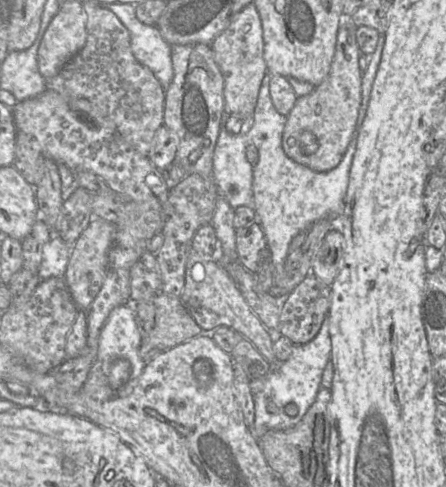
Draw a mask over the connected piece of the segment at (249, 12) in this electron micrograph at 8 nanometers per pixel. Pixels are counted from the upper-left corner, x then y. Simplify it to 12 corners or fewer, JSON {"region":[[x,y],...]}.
{"region":[[245,6],[210,44],[224,113],[252,117],[262,79],[260,17]]}

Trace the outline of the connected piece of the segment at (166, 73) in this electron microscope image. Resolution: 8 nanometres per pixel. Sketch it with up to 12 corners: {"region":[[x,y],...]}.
{"region":[[99,3],[126,27],[134,57],[166,91],[171,46],[141,23],[134,4]]}

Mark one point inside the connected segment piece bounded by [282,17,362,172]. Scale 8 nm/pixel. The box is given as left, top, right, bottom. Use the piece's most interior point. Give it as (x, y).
(320, 126)

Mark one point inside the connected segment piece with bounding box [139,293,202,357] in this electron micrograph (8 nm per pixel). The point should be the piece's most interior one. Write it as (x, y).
(174, 325)

